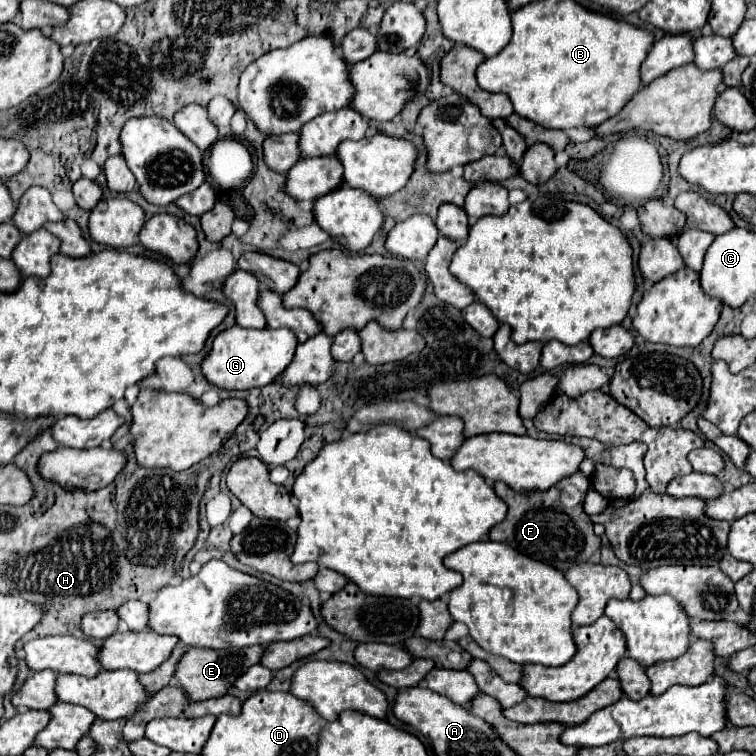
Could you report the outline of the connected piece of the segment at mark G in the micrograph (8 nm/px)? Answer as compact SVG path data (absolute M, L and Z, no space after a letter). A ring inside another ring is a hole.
M230 327L216 335L210 353L202 359L200 369L210 385L218 389L252 389L272 383L292 361L298 341L290 329L244 329Z

